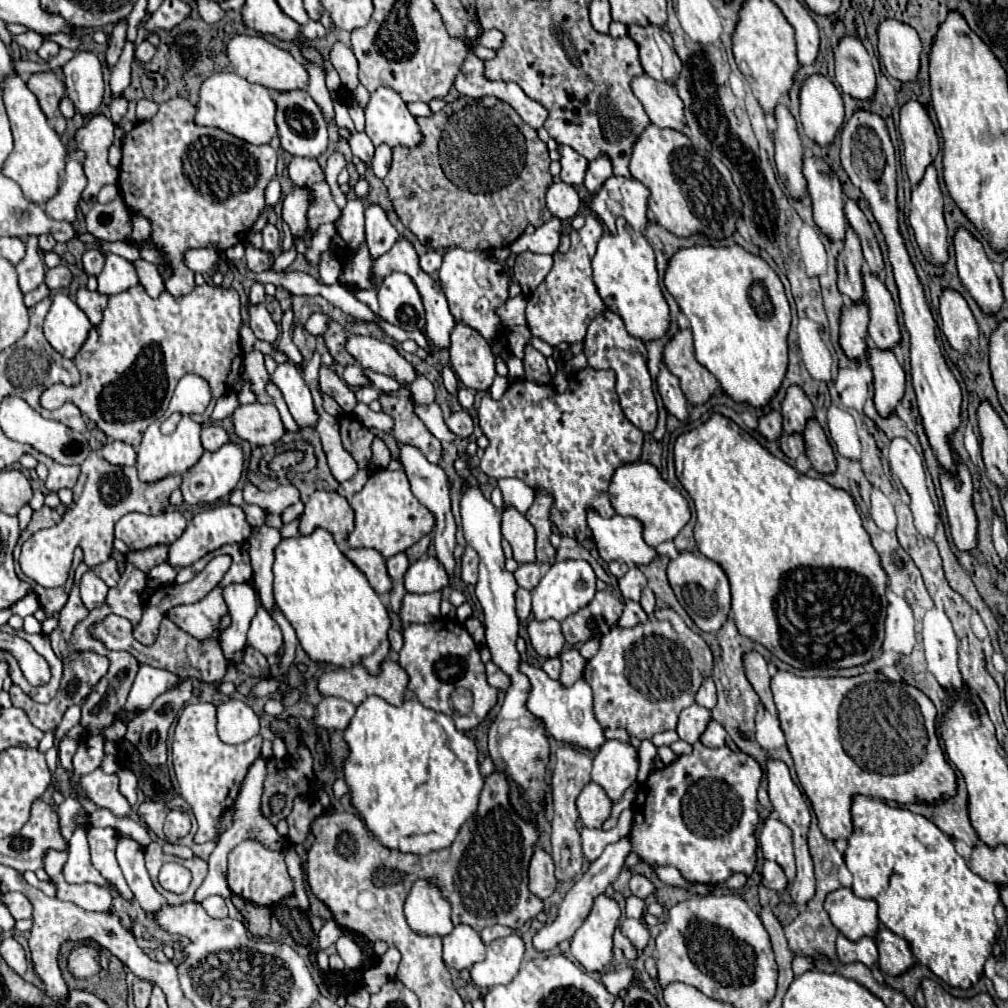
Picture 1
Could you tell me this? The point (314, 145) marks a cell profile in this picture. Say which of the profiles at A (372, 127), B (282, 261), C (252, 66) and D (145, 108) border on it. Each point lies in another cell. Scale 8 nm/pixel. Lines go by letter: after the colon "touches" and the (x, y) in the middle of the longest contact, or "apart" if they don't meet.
A: apart
B: apart
C: touches (290, 91)
D: apart

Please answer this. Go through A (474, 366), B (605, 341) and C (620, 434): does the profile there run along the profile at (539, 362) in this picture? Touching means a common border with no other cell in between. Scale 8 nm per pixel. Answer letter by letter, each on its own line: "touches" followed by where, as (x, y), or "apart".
A: apart
B: apart
C: touches (536, 383)

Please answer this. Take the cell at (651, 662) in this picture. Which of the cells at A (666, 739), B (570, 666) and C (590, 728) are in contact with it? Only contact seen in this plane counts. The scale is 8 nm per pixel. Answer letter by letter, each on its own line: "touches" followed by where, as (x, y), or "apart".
A: touches (662, 731)
B: touches (584, 668)
C: touches (592, 702)

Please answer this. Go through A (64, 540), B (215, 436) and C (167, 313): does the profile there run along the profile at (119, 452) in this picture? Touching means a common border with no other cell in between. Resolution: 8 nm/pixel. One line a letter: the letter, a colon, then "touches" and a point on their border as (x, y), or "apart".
A: touches (114, 464)
B: apart
C: touches (123, 441)

